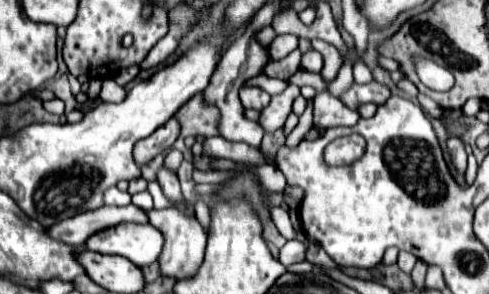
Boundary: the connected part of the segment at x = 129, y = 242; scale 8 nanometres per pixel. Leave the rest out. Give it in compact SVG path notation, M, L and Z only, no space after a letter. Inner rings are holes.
M122 222L118 226L110 226L92 234L84 246L92 252L124 256L136 266L146 266L158 260L164 238L150 224Z

